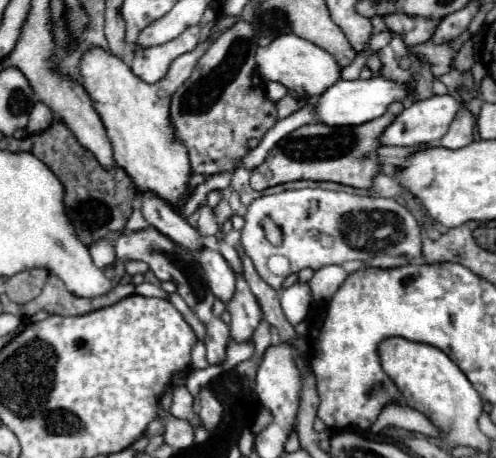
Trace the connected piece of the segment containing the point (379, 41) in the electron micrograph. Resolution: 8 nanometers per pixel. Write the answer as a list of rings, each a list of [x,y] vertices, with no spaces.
[[[390,30],[388,32],[380,32],[380,34],[374,34],[372,40],[370,40],[370,48],[372,50],[382,50],[390,40],[392,40],[392,32]]]

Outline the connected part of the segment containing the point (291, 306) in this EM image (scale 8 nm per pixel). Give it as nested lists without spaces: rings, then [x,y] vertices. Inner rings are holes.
[[[296,282],[290,288],[282,290],[280,292],[280,304],[282,304],[286,320],[292,326],[302,322],[310,310],[310,288],[308,288],[308,284]]]

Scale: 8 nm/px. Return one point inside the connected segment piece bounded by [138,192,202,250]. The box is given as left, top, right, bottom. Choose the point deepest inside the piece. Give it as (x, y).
(158, 213)

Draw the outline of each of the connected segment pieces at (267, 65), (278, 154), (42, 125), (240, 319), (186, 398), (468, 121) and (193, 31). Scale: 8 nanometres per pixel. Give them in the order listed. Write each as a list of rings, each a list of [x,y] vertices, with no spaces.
[[[282,34],[274,38],[268,46],[256,48],[256,70],[264,80],[276,80],[284,84],[288,90],[298,92],[300,96],[320,96],[326,88],[340,80],[342,68],[338,62],[316,44],[296,36],[296,34]]]
[[[392,102],[388,110],[366,124],[330,128],[322,124],[306,124],[284,136],[266,156],[266,160],[252,170],[250,186],[254,190],[264,190],[276,184],[292,180],[330,180],[354,188],[370,188],[374,176],[380,172],[380,162],[376,148],[380,146],[378,134],[402,112],[402,102]]]
[[[36,102],[30,112],[30,122],[26,126],[26,132],[38,134],[38,132],[46,130],[46,126],[50,126],[52,120],[54,120],[54,112],[44,102]]]
[[[236,274],[236,290],[234,290],[234,296],[226,302],[226,310],[232,316],[232,322],[230,322],[232,338],[238,342],[250,340],[252,332],[262,320],[262,310],[242,274]]]
[[[176,386],[174,388],[174,402],[172,402],[170,410],[174,412],[176,418],[184,418],[184,420],[190,420],[194,426],[202,426],[200,418],[194,414],[192,404],[194,404],[192,394],[184,386]]]
[[[462,102],[460,112],[456,114],[456,118],[452,120],[446,136],[440,140],[440,146],[444,148],[462,148],[466,144],[470,144],[474,140],[474,116],[472,112],[466,108],[466,102]]]
[[[218,2],[208,6],[208,10],[204,12],[200,24],[186,28],[172,42],[166,42],[162,46],[152,46],[152,48],[136,48],[134,50],[134,60],[132,60],[132,72],[138,78],[142,78],[144,82],[162,80],[166,76],[172,60],[176,60],[178,56],[182,56],[182,54],[196,48],[202,26],[212,22],[216,18],[216,12],[218,12]]]

